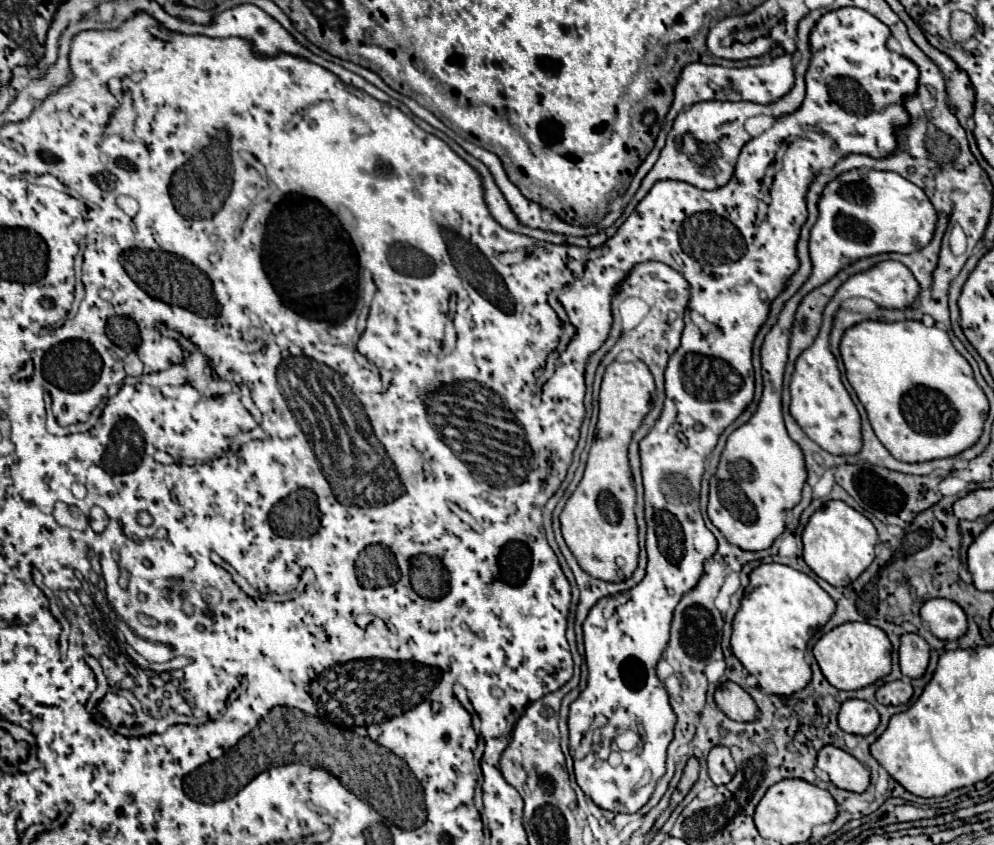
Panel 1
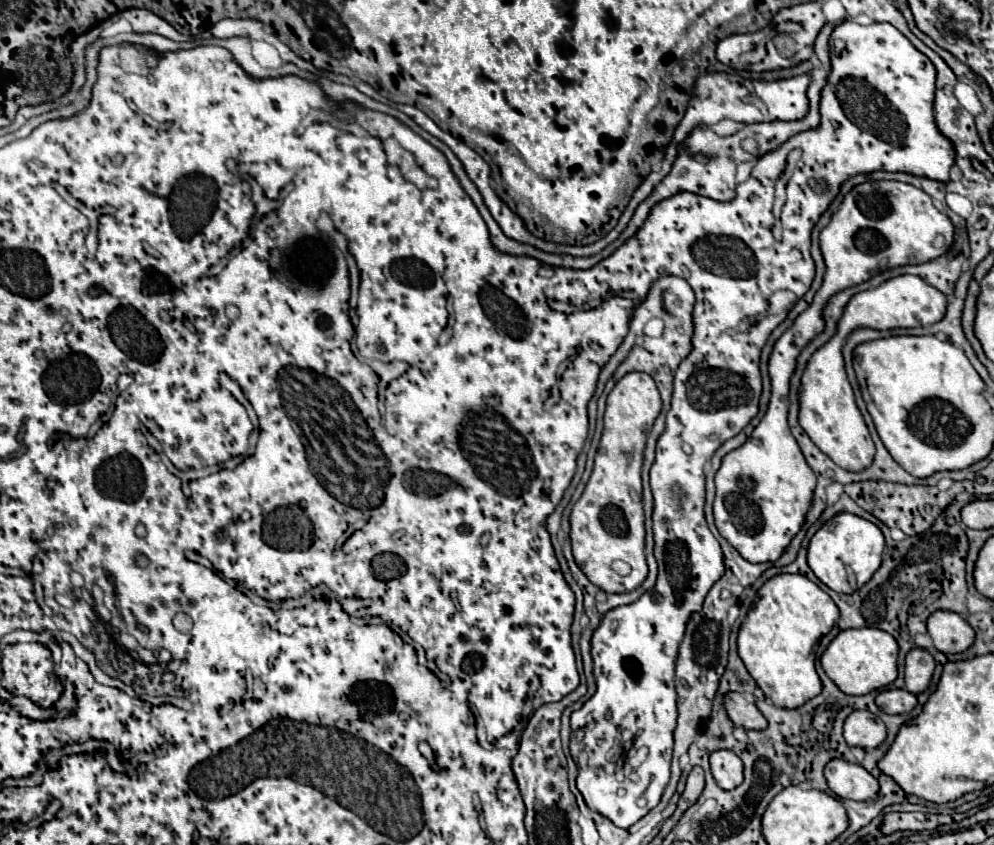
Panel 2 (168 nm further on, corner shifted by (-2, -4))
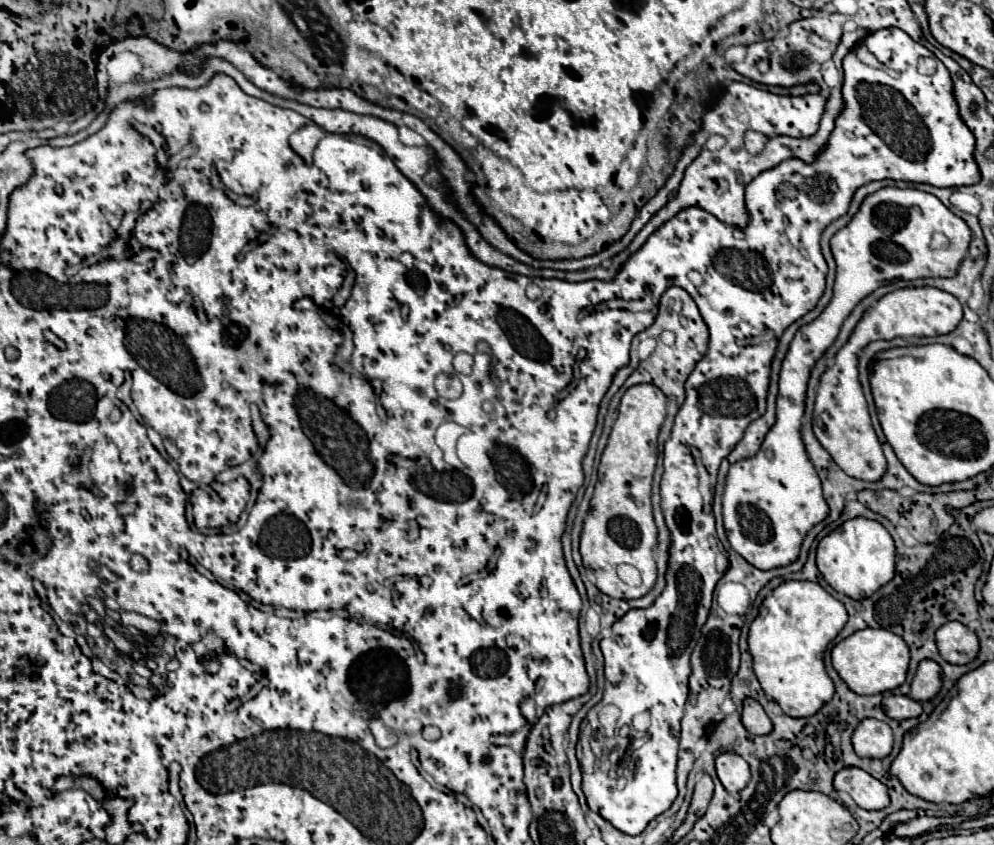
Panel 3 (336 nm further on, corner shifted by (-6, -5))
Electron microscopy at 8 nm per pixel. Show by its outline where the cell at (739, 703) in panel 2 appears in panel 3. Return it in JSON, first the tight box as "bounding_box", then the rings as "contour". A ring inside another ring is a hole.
{"bounding_box":[742,699,772,735],"contour":[[[744,699],[742,723],[754,735],[766,735],[766,733],[772,731],[772,721],[768,719],[762,705],[758,701],[754,701],[754,699]]]}

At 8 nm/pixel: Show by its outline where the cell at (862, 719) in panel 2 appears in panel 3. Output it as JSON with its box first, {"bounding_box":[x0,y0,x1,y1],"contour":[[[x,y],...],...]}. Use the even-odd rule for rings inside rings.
{"bounding_box":[852,719,892,759],"contour":[[[864,719],[858,723],[852,745],[858,757],[884,759],[892,751],[892,729],[878,719]]]}

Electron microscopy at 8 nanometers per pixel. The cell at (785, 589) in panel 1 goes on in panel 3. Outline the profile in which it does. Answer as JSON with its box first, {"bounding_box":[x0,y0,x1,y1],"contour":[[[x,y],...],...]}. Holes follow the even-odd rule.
{"bounding_box":[748,581,848,717],"contour":[[[784,581],[762,601],[762,605],[766,607],[766,611],[762,611],[762,615],[758,615],[752,621],[748,631],[748,651],[752,655],[754,673],[766,697],[776,701],[786,715],[810,717],[834,695],[834,683],[824,669],[822,655],[830,645],[830,641],[846,625],[848,613],[838,599],[834,599],[826,589],[822,589],[818,583],[812,581]]]}

